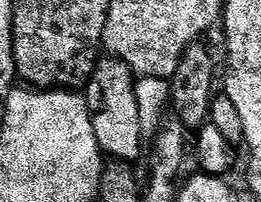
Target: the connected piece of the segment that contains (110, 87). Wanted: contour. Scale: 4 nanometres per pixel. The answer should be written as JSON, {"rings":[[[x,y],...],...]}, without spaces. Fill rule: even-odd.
{"rings":[[[103,56],[84,86],[86,106],[92,119],[92,131],[96,131],[96,143],[107,158],[134,163],[142,153],[142,124],[140,106],[136,103],[134,83],[136,74],[117,57]]]}

